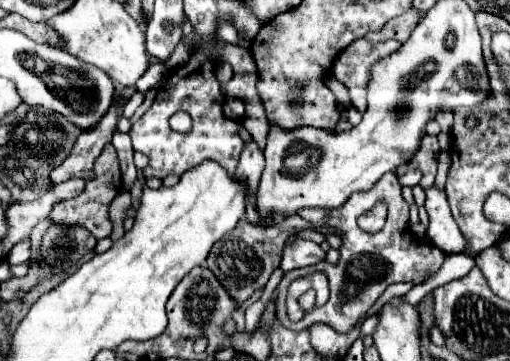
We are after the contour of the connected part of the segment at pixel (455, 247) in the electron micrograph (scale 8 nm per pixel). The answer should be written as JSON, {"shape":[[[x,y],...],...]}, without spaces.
{"shape":[[[436,184],[426,190],[426,210],[430,214],[430,226],[426,232],[430,242],[446,254],[464,254],[468,244],[450,214],[446,192]]]}

